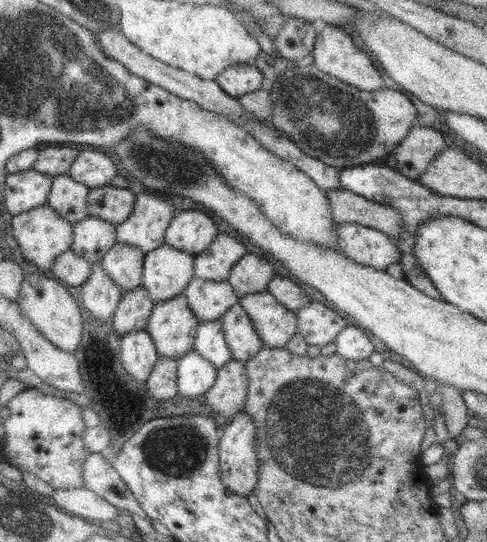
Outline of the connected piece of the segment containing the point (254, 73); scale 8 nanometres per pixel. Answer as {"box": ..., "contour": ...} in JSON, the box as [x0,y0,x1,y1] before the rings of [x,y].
{"box":[215,62,267,98],"contour":[[[254,62],[234,64],[219,74],[215,81],[232,98],[244,96],[267,85],[266,79]]]}

